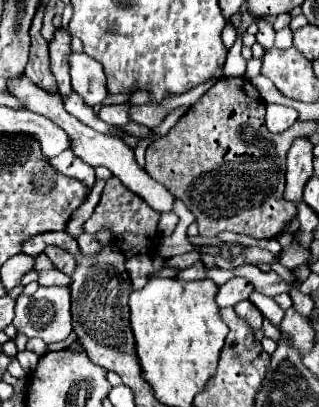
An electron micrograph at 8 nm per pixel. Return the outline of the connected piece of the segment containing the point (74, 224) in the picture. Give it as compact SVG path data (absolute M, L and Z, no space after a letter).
M98 179L96 185L94 185L94 189L92 189L92 193L86 197L86 201L72 213L72 217L70 217L68 225L66 225L66 231L68 231L72 237L78 237L78 235L82 233L82 225L84 225L84 221L92 215L94 207L98 205L98 199L100 199L102 189L104 189L104 181Z

